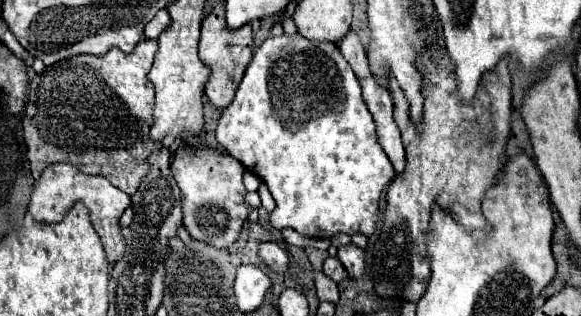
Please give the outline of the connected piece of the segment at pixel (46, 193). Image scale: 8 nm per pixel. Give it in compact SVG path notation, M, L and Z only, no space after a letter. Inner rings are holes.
M68 163L50 165L40 175L40 179L34 183L32 199L30 199L28 209L32 211L32 217L36 221L40 221L40 223L56 223L56 221L60 221L66 215L64 211L68 211L76 201L86 203L86 207L90 211L90 217L92 217L92 225L94 225L96 233L102 239L102 245L104 245L108 263L118 261L122 257L122 253L126 251L126 243L124 243L124 237L122 237L122 229L118 225L118 219L124 213L124 209L130 205L130 197L124 191L116 189L106 177L80 173L76 167L72 167Z

